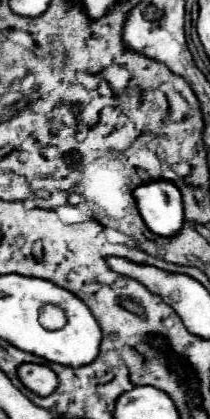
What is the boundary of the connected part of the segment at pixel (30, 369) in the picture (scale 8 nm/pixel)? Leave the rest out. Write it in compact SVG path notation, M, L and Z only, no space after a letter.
M32 362L20 364L18 378L28 390L32 390L38 396L50 396L58 386L56 374L44 364L32 364Z

